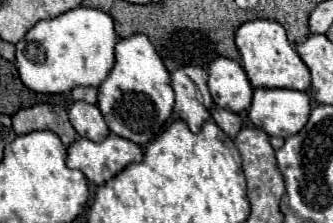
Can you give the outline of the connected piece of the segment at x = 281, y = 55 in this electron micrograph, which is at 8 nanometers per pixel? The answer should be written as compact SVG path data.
M251 20L241 24L235 36L235 44L241 52L241 64L253 84L253 88L291 88L309 90L311 74L295 48L289 44L285 28L275 20Z

